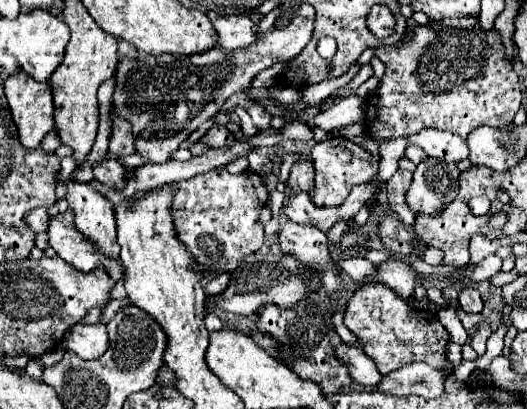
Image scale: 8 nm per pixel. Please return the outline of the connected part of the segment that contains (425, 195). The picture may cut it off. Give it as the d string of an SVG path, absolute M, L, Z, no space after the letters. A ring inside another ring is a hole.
M428 157L414 171L412 185L406 193L408 207L416 215L426 213L434 217L434 213L440 213L458 195L458 175L460 169L456 165Z

